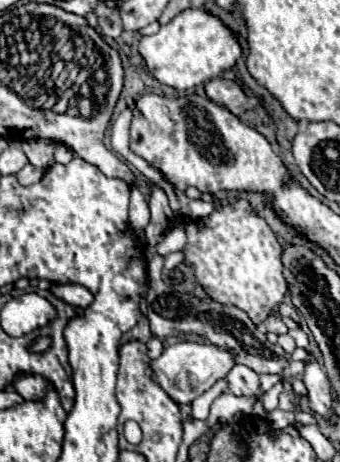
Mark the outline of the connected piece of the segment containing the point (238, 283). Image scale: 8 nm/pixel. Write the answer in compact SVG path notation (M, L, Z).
M237 198L235 204L221 206L215 202L215 212L201 222L181 222L187 230L185 262L193 266L199 284L205 292L227 306L237 306L251 318L253 324L267 320L271 310L279 306L287 292L287 282L281 264L281 244L267 222L253 214L249 202Z

